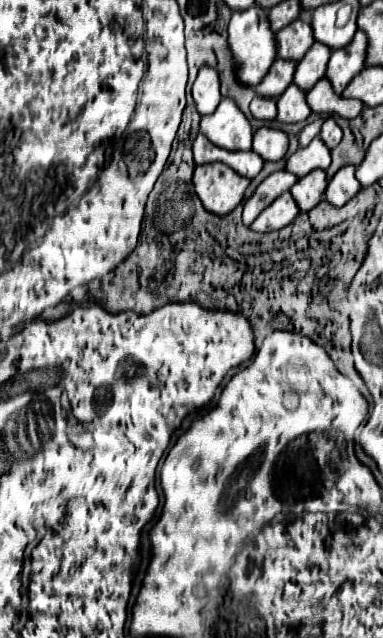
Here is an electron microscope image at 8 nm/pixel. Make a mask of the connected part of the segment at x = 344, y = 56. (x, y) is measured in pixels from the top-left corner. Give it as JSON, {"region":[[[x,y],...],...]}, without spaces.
{"region":[[[361,30],[343,50],[331,52],[325,78],[331,82],[337,94],[341,94],[345,86],[351,82],[351,78],[355,78],[355,74],[359,74],[359,70],[365,68],[365,60],[363,60],[365,54],[367,54],[367,38]]]}

